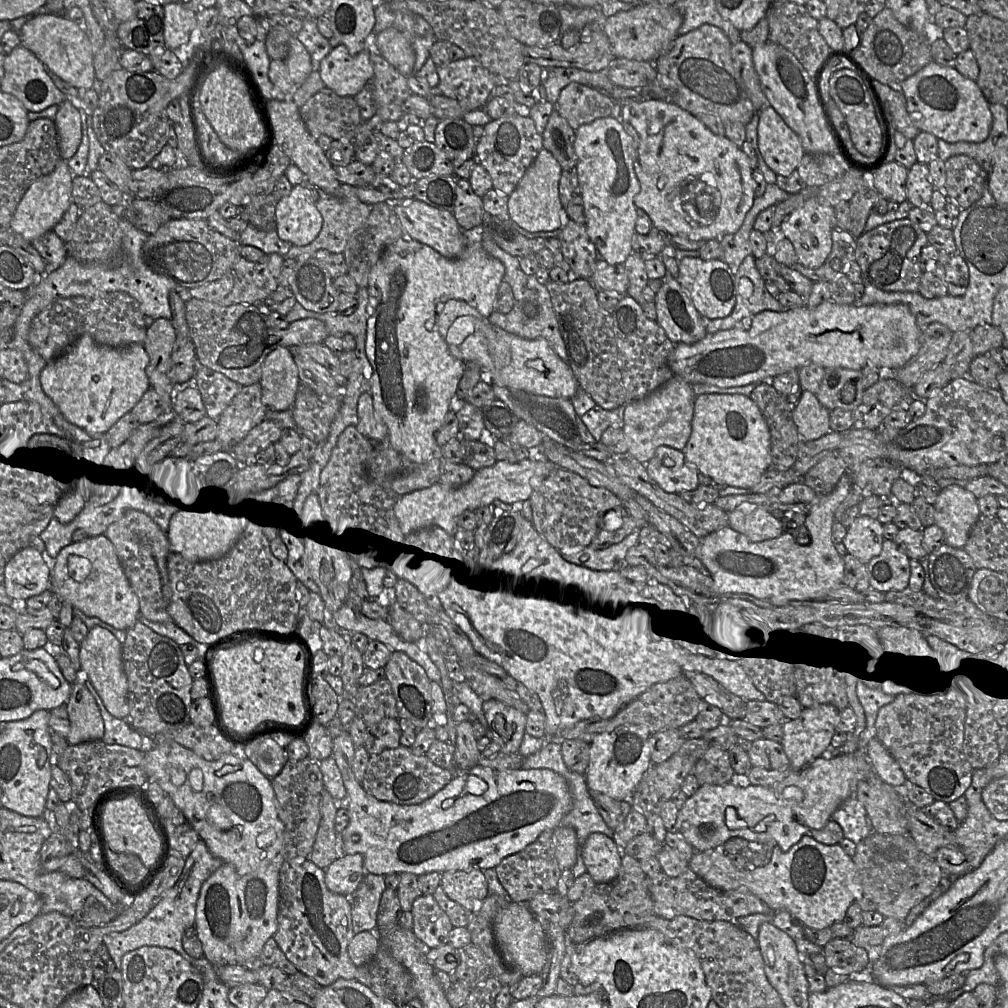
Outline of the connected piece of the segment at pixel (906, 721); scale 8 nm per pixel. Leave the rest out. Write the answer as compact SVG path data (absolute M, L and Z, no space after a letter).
M917 693L893 698L880 708L875 721L876 738L897 761L908 781L928 792L935 801L949 804L964 796L971 785L973 768L963 751L966 699L959 695Z

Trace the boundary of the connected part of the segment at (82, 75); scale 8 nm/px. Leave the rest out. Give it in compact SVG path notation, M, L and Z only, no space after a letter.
M35 14L25 22L19 35L21 44L32 51L49 70L63 81L79 90L92 89L96 77L91 44L84 30L65 15Z

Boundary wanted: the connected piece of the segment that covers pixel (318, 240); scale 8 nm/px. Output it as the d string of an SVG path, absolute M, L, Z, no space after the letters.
M341 183L340 197L327 194L320 188L317 189L318 199L315 205L323 218L322 228L318 236L308 245L292 245L287 254L283 256L284 259L297 259L299 256L314 257L315 253L320 249L325 249L332 253L343 253L350 236L364 224L370 215L373 205L362 202L356 195L355 187L349 184Z

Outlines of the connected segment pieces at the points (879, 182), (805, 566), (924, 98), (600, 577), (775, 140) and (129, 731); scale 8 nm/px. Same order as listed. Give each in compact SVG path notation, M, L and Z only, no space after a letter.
M896 160L886 162L870 176L870 184L885 197L897 203L907 199L908 169Z
M846 472L830 493L820 495L803 525L774 539L752 542L730 526L703 538L700 559L710 572L714 591L719 594L749 595L772 605L784 605L790 601L817 600L841 588L844 562L834 548L832 525L837 508L853 489L851 474Z
M932 61L902 83L902 92L906 97L908 114L921 131L949 143L978 143L989 136L993 121L990 103L977 82L962 75L955 67Z
M525 518L520 540L507 553L495 555L487 561L471 560L463 555L457 561L455 566L455 585L442 599L442 607L454 623L467 634L478 654L499 664L508 675L521 681L539 695L546 716L546 737L544 739L547 740L557 740L555 737L559 736L560 730L572 726L581 720L591 717L612 718L623 706L637 698L653 684L683 676L688 671L697 671L712 677L728 691L745 701L766 700L765 696L744 677L737 662L714 662L710 659L699 659L683 654L675 643L676 635L668 625L668 606L661 599L648 595L645 591L636 588L625 576L625 568L616 571L599 571L564 559L537 532L533 523Z
M771 106L760 111L757 133L758 146L768 167L777 175L791 175L805 154L800 137Z
M85 680L85 685L101 712L104 722L104 735L101 740L104 743L118 744L145 752L154 746L155 742L151 735L135 730L126 719L116 718L108 712L90 680Z

